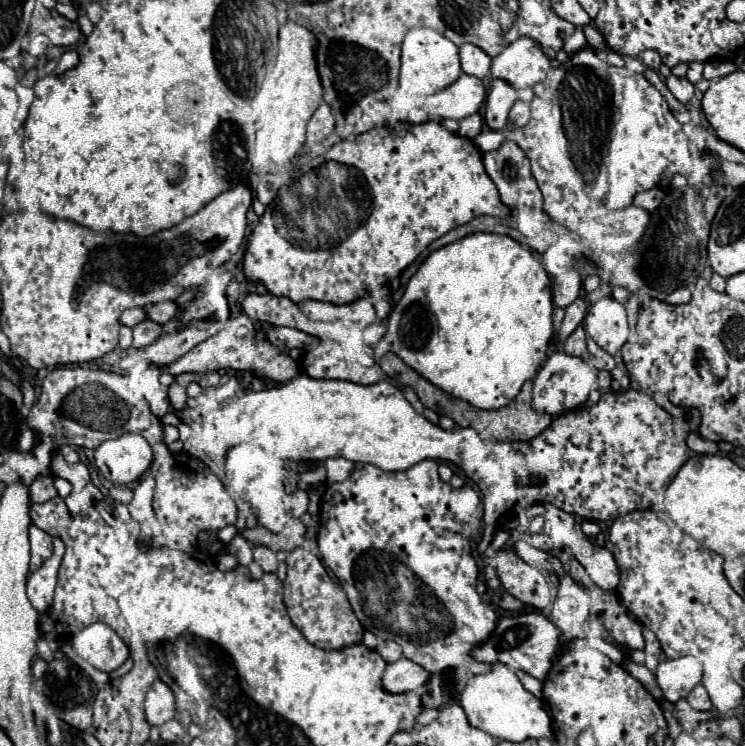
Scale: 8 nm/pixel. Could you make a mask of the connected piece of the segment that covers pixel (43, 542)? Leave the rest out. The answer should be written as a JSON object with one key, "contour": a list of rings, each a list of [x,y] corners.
{"contour":[[[31,527],[31,571],[35,571],[45,559],[51,557],[51,535]]]}

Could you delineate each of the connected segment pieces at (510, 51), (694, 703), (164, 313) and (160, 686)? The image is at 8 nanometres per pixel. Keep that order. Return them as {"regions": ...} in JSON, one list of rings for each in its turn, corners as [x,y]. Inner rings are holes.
{"regions":[[[[519,37],[491,61],[491,77],[503,79],[517,89],[545,81],[547,71],[549,59],[541,51],[539,43],[529,37]]],[[[701,683],[691,691],[687,701],[697,711],[711,711],[713,709],[713,703],[711,703],[711,699],[709,699],[709,695],[707,695],[707,691],[705,691],[705,687]]],[[[173,301],[155,303],[155,305],[145,307],[145,311],[147,311],[147,319],[151,319],[151,321],[155,321],[159,325],[165,325],[175,315],[175,303]]],[[[155,681],[145,697],[145,717],[151,725],[163,725],[175,717],[173,691],[163,683]]]]}

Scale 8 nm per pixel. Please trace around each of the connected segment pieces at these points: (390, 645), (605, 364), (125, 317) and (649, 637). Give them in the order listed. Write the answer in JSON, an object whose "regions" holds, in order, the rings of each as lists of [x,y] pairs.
{"regions":[[[[379,641],[377,651],[379,651],[379,655],[383,655],[385,663],[393,663],[393,661],[397,661],[397,659],[403,657],[401,647],[395,641]]],[[[591,337],[587,339],[587,345],[589,345],[589,353],[593,355],[593,361],[595,361],[595,365],[597,365],[599,369],[605,369],[605,371],[613,371],[613,369],[615,369],[613,357],[611,357],[607,351],[603,351]]],[[[139,307],[127,309],[127,311],[123,311],[123,315],[121,315],[121,323],[127,325],[127,327],[135,327],[135,325],[141,323],[143,319],[145,319],[145,311],[139,309]]],[[[643,627],[643,637],[645,637],[645,653],[647,653],[645,665],[647,665],[651,671],[655,671],[655,667],[657,667],[657,663],[659,663],[659,657],[661,657],[659,641],[657,641],[657,637],[655,637],[647,627]]]]}

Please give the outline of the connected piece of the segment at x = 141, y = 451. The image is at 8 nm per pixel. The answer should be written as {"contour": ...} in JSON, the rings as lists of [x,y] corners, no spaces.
{"contour":[[[125,433],[117,439],[103,441],[95,449],[93,457],[105,479],[124,485],[139,480],[148,471],[153,460],[153,449],[143,437]]]}

